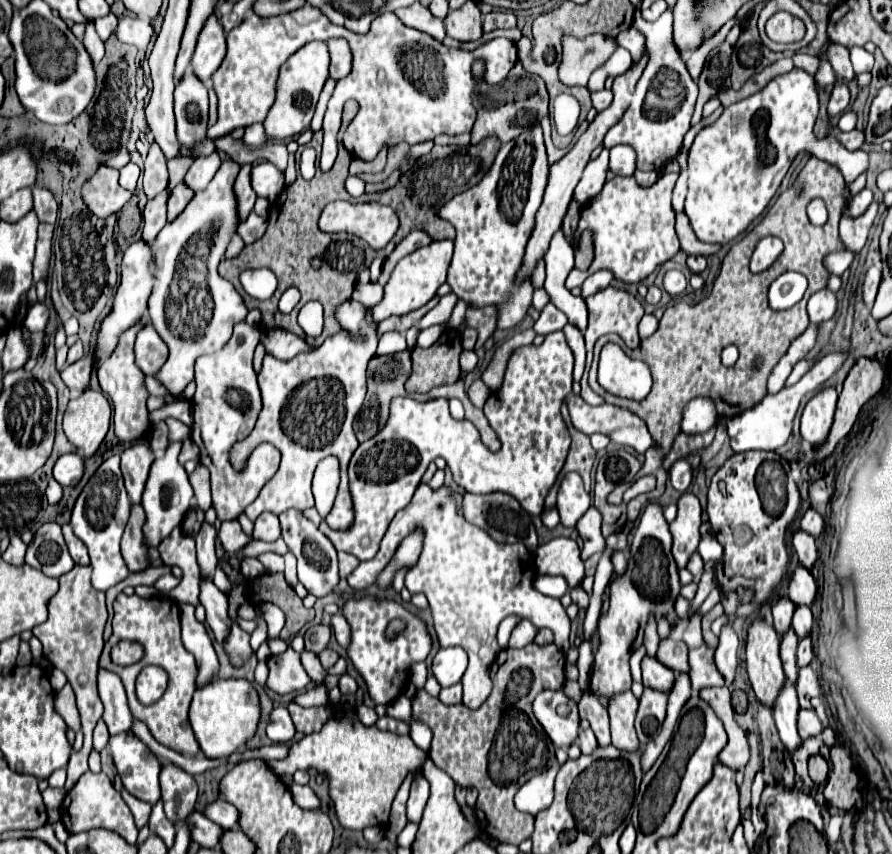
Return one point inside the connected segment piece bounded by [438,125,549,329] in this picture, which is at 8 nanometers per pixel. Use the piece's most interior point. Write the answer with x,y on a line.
492,231

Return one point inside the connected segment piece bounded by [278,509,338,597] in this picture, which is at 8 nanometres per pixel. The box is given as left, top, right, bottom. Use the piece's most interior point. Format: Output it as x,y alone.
317,565

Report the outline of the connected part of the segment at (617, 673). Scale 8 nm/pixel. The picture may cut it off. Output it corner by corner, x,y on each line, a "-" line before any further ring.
648,503
642,513
642,519
636,528
630,547
632,550
630,567
628,567
626,575
610,582
610,607
606,613
602,613
598,617
598,635
600,635
602,643
596,651
596,661
594,661
592,675
590,675
590,689
602,701
602,705
608,703
610,695
630,689
632,677
630,677
628,659
630,659
632,643
638,637
638,631
646,627
648,615
656,613
656,617
660,619
668,611
674,610
673,604
677,595
680,595
681,584
679,569
672,556
671,548
672,536
668,531
668,523
662,515
662,507
658,503

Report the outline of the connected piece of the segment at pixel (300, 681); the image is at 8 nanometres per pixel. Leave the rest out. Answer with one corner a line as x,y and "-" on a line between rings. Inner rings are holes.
288,647
284,655
274,655
268,659
268,687
276,693
296,693
300,689
306,689
312,679
304,671
300,663
300,655

